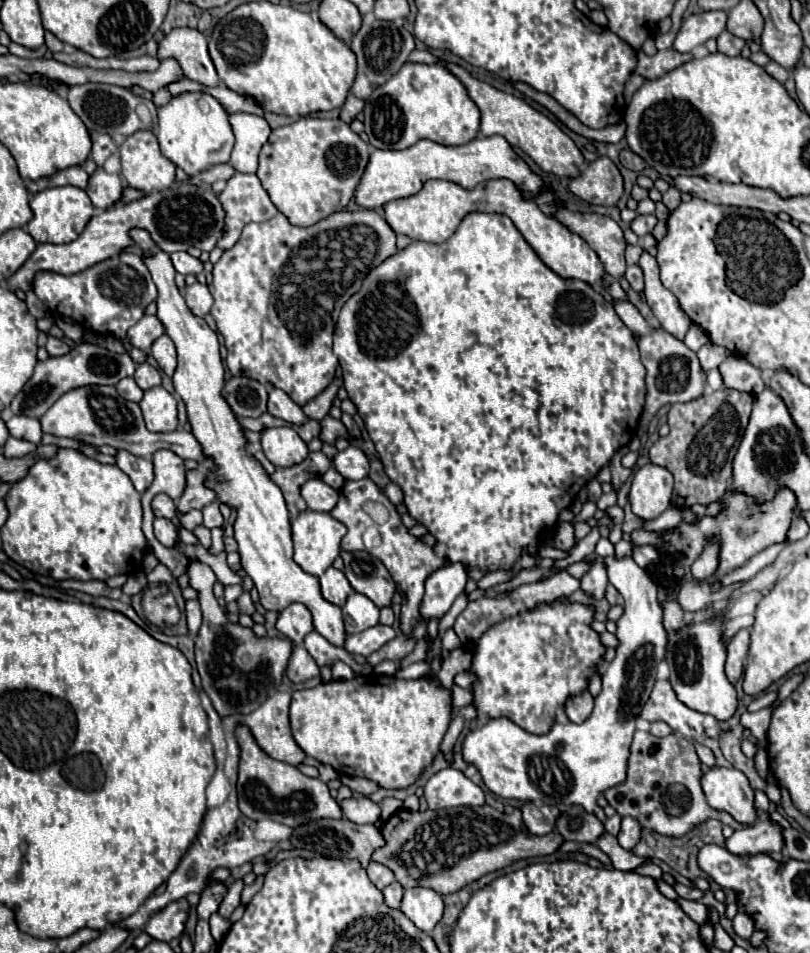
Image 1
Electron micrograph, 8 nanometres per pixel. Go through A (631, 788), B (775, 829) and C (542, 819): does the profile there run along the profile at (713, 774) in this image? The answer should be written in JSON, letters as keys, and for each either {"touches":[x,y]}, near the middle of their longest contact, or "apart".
{"A":{"touches":[710,805]},"B":{"touches":[751,825]},"C":"apart"}

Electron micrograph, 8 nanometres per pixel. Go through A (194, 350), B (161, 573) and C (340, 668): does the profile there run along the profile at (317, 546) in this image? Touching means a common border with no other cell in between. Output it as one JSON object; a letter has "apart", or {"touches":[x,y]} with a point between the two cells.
{"A":{"touches":[293,553]},"B":"apart","C":"apart"}

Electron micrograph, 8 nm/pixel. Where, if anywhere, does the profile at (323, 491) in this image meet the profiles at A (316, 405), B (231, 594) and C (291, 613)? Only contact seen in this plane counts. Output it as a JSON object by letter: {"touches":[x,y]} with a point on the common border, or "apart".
{"A":"apart","B":"apart","C":"apart"}

